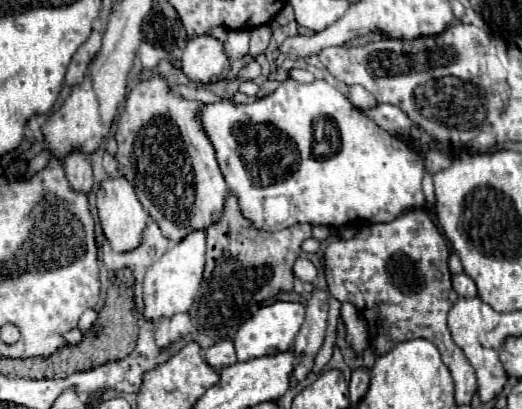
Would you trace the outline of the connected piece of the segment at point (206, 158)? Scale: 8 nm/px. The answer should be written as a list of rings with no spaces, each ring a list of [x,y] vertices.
[[[152,77],[148,81],[138,83],[130,91],[124,113],[120,115],[120,121],[118,121],[116,159],[124,167],[124,177],[134,185],[136,195],[144,205],[144,209],[156,219],[156,223],[160,223],[160,229],[172,241],[182,239],[184,235],[188,235],[188,231],[194,231],[200,227],[208,229],[214,223],[216,215],[222,211],[224,197],[228,193],[228,185],[214,157],[214,147],[204,135],[198,121],[200,107],[202,103],[198,101],[186,101],[186,99],[174,97],[168,83],[162,77]]]

